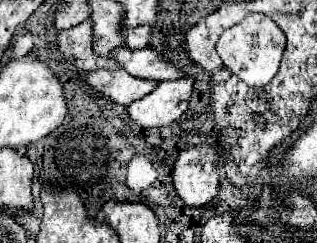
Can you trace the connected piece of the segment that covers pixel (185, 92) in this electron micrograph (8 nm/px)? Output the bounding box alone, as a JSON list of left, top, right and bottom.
[127,77,193,129]

